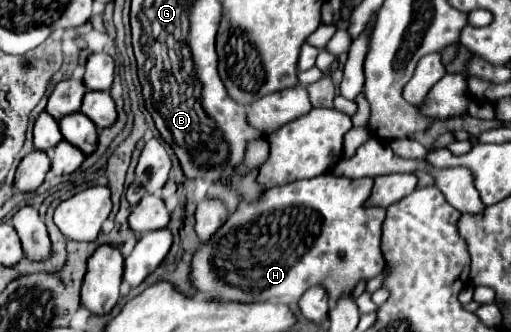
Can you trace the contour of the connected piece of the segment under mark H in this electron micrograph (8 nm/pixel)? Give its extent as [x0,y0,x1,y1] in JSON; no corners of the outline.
[190,174,386,304]

